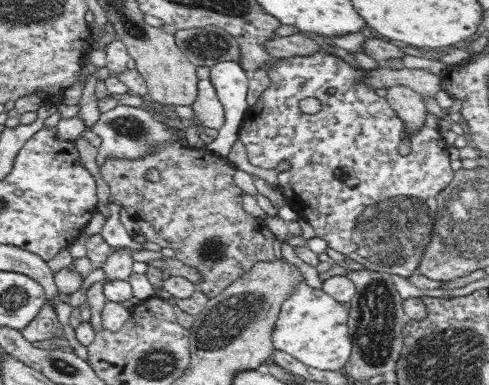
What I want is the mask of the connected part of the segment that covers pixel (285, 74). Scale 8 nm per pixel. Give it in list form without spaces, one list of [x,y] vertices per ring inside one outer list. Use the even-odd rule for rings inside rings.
[[[323,49],[313,52],[311,55],[296,55],[288,58],[275,59],[275,63],[268,68],[266,71],[268,77],[270,77],[270,86],[266,87],[266,90],[260,95],[260,98],[246,111],[244,122],[240,128],[238,134],[240,141],[246,145],[246,156],[248,160],[254,166],[260,166],[260,168],[266,168],[266,170],[274,170],[278,163],[282,160],[287,160],[290,163],[288,170],[278,173],[278,187],[280,192],[288,200],[288,205],[298,212],[299,216],[303,218],[308,224],[311,224],[315,230],[315,236],[326,240],[327,246],[341,252],[342,254],[349,257],[349,260],[354,262],[360,262],[364,264],[368,270],[380,272],[398,274],[408,279],[412,274],[417,273],[416,268],[420,258],[424,256],[426,248],[428,248],[428,242],[430,242],[430,236],[433,235],[434,222],[437,218],[437,196],[452,182],[455,171],[450,167],[450,152],[448,151],[447,143],[442,139],[437,126],[437,117],[428,112],[426,120],[424,120],[424,126],[409,134],[405,130],[400,117],[395,113],[395,110],[388,104],[386,97],[379,96],[376,94],[376,87],[364,83],[365,70],[361,68],[354,68],[352,64],[348,64],[342,58],[328,54]],[[328,88],[336,88],[334,95],[330,96],[326,94]],[[304,98],[318,98],[320,100],[322,109],[313,115],[306,114],[300,109],[300,100]],[[408,137],[410,139],[411,152],[406,155],[400,155],[398,150],[398,144],[402,138]],[[350,178],[356,178],[358,184],[356,186],[348,186],[348,180]]]

